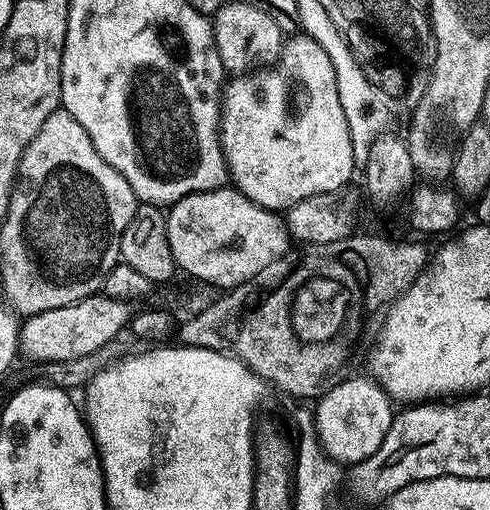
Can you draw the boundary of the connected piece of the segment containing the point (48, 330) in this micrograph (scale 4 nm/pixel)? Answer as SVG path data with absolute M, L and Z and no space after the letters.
M98 293L74 305L31 314L20 326L17 346L19 355L32 362L48 362L50 366L67 364L80 357L91 359L107 342L112 342L119 336L123 326L125 329L124 310L125 303Z

